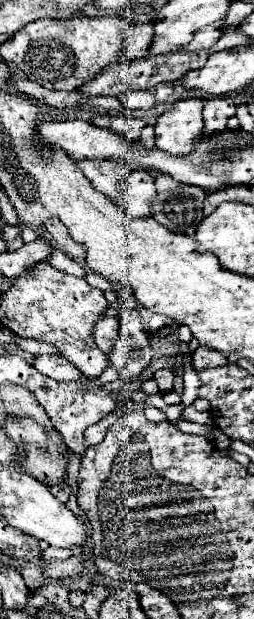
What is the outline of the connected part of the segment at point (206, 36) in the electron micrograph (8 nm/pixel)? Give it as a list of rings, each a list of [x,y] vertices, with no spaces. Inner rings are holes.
[[[217,23],[217,25],[211,25],[211,27],[207,27],[207,29],[199,29],[199,33],[195,33],[195,37],[191,39],[191,43],[187,43],[187,47],[183,47],[183,49],[185,49],[185,51],[191,49],[191,53],[193,53],[193,51],[199,51],[199,49],[211,47],[211,45],[221,37],[221,33],[219,33],[221,27],[223,27],[223,25]]]

